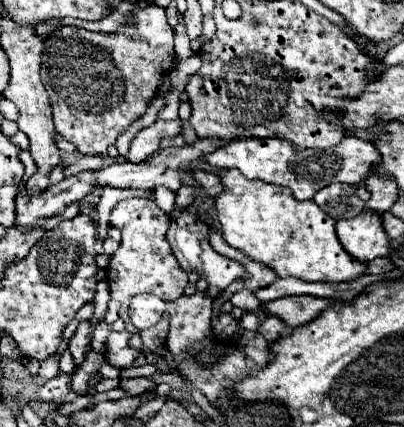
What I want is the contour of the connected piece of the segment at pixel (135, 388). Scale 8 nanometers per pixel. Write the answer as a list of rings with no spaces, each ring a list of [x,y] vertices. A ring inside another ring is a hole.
[[[138,377],[138,379],[122,379],[122,381],[120,381],[120,387],[122,387],[124,391],[128,391],[130,395],[140,395],[140,393],[144,393],[144,391],[148,391],[148,389],[154,389],[156,383],[154,383],[152,379]]]

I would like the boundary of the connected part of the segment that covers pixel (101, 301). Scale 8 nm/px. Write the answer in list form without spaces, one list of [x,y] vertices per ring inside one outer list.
[[[100,281],[100,283],[98,283],[98,289],[96,289],[96,297],[94,297],[94,317],[90,319],[92,325],[96,325],[98,321],[104,319],[104,315],[106,315],[106,307],[108,307],[108,301],[110,301],[108,283],[106,283],[106,281]]]

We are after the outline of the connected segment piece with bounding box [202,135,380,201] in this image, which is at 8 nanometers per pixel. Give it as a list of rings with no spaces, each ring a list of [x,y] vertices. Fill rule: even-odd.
[[[346,135],[340,145],[332,149],[306,149],[306,151],[294,151],[292,143],[286,139],[236,139],[224,143],[220,149],[214,149],[212,153],[206,153],[204,163],[208,167],[214,167],[218,171],[238,169],[248,179],[260,179],[266,183],[290,187],[296,199],[312,199],[322,187],[330,183],[360,183],[364,181],[372,165],[380,161],[380,153],[376,153],[376,147],[368,141],[362,141],[354,135]]]

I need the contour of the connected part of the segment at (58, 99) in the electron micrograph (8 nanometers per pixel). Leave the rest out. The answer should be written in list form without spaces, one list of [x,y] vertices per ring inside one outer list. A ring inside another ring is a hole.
[[[136,5],[134,23],[116,33],[94,33],[78,27],[60,27],[46,41],[40,69],[52,103],[56,131],[66,141],[74,143],[84,155],[106,155],[108,145],[112,145],[122,131],[126,131],[146,113],[150,99],[158,93],[162,77],[172,67],[174,59],[174,31],[168,25],[166,9],[156,5],[148,5],[144,9]]]

